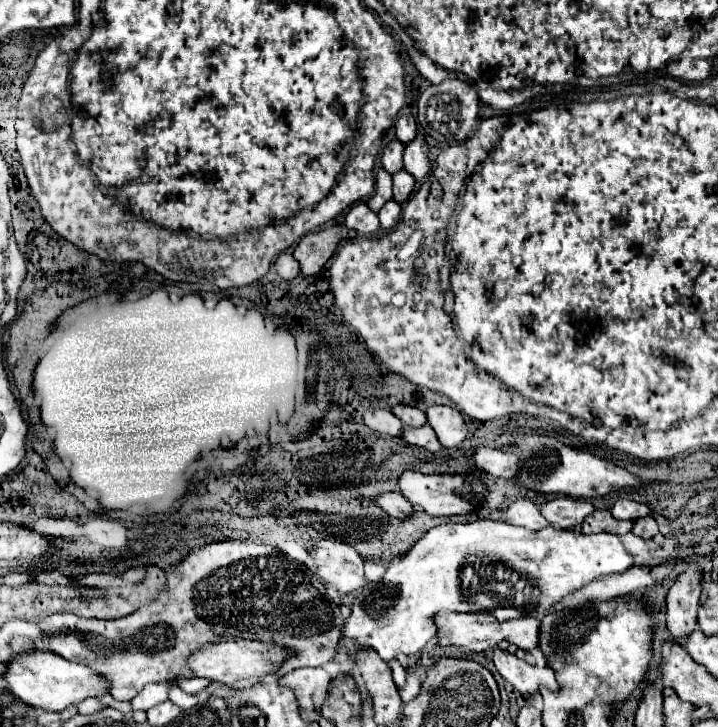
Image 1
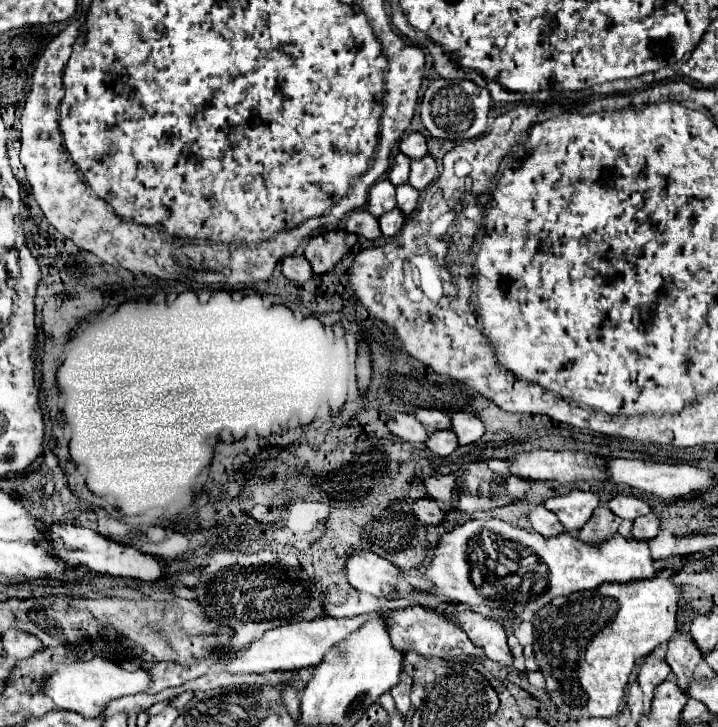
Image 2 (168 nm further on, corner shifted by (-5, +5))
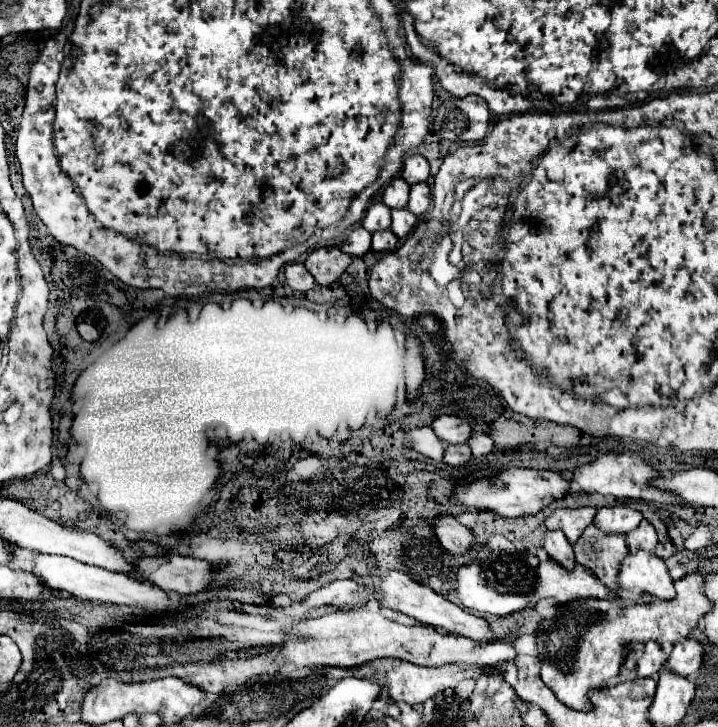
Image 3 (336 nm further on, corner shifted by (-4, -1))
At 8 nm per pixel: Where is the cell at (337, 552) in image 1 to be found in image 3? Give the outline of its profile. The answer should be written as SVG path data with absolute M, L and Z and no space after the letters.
M388 570L384 576L378 578L378 588L384 592L384 600L382 600L382 608L390 608L390 610L398 610L406 616L416 618L422 624L434 626L434 628L444 628L452 634L458 636L466 636L472 640L480 640L480 642L488 642L488 640L496 640L496 636L492 634L490 626L486 620L482 620L480 616L474 616L470 612L464 612L460 606L452 604L450 600L446 600L442 594L430 590L428 586L422 586L418 582L414 582L408 574L404 572L396 572L396 570Z

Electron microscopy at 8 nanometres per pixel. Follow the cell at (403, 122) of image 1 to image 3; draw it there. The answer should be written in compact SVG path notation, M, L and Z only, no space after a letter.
M412 154L404 160L404 168L402 168L402 178L412 186L412 184L420 184L426 182L430 176L430 166L428 160L424 156Z

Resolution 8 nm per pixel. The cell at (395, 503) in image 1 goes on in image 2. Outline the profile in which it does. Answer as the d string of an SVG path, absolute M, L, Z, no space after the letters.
M419 498L411 502L411 508L415 512L415 516L423 522L423 524L441 524L445 512L437 506L437 502L433 502L431 498Z

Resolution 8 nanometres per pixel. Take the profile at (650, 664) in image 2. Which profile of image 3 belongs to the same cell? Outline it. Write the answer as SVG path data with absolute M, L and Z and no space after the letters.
M646 642L642 648L642 656L638 660L638 676L646 678L646 676L656 676L658 670L662 668L662 664L666 662L666 654L662 652L662 648L658 646L658 642Z

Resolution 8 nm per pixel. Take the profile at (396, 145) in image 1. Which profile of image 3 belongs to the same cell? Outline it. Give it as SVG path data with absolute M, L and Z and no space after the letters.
M396 176L392 180L392 184L384 190L382 202L386 206L390 206L390 210L394 210L394 208L406 208L406 204L408 204L408 192L410 192L410 186L404 182L402 176Z

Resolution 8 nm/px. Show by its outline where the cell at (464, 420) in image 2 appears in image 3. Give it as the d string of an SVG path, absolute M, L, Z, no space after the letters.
M480 432L472 434L468 444L470 444L474 456L488 456L488 454L492 454L496 450L494 448L494 440L488 434L480 434Z

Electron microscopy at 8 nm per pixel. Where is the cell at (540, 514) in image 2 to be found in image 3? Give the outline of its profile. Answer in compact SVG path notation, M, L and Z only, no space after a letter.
M560 530L544 534L544 550L550 554L550 558L554 562L558 562L560 566L564 566L566 570L574 568L576 562L574 562L572 544L566 540L566 536Z

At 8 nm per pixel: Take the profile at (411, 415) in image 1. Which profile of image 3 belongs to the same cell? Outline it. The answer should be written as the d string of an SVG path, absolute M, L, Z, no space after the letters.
M438 416L430 426L448 444L466 444L472 434L470 424L458 416Z

